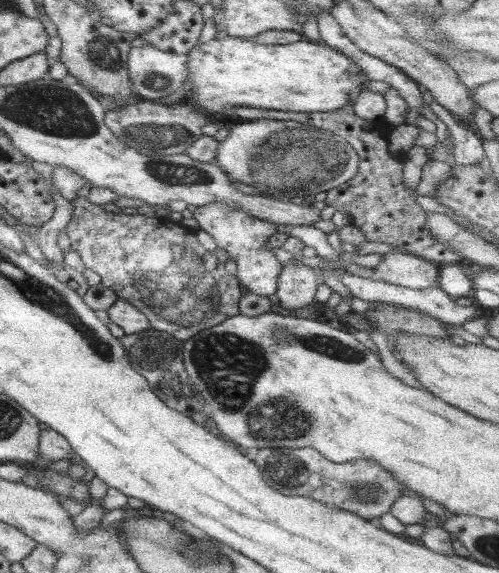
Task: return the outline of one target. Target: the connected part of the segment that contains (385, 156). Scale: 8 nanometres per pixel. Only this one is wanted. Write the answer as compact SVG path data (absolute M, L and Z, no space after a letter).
M355 96L346 103L345 107L336 109L335 111L315 112L315 113L291 113L291 111L271 111L271 109L253 109L252 107L235 106L235 115L239 115L241 119L293 119L299 123L309 123L309 125L319 127L319 129L327 130L341 137L344 137L354 147L355 153L359 157L358 172L353 179L327 190L327 197L324 200L327 205L331 205L337 211L344 211L353 218L353 225L358 227L365 235L367 241L378 241L393 245L395 251L413 254L420 258L426 259L437 266L443 264L443 248L438 241L429 233L426 227L426 213L414 198L418 193L412 187L406 187L402 182L404 163L398 155L389 152L388 141L386 140L389 132L394 129L391 123L388 123L383 117L375 120L363 120L353 111Z

